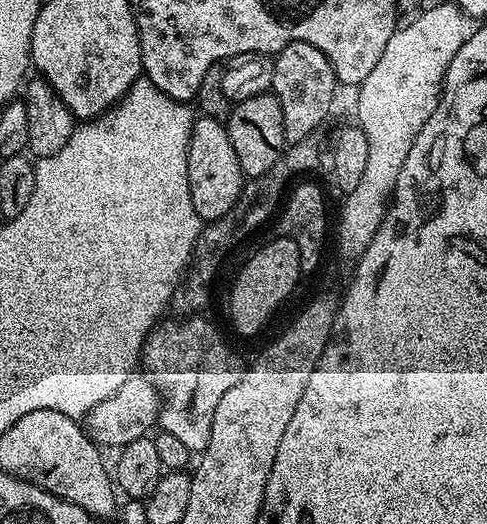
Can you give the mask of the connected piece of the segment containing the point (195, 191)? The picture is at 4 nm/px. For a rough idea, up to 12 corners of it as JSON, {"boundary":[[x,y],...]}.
{"boundary":[[199,116],[188,139],[188,187],[203,222],[241,193],[225,124]]}

